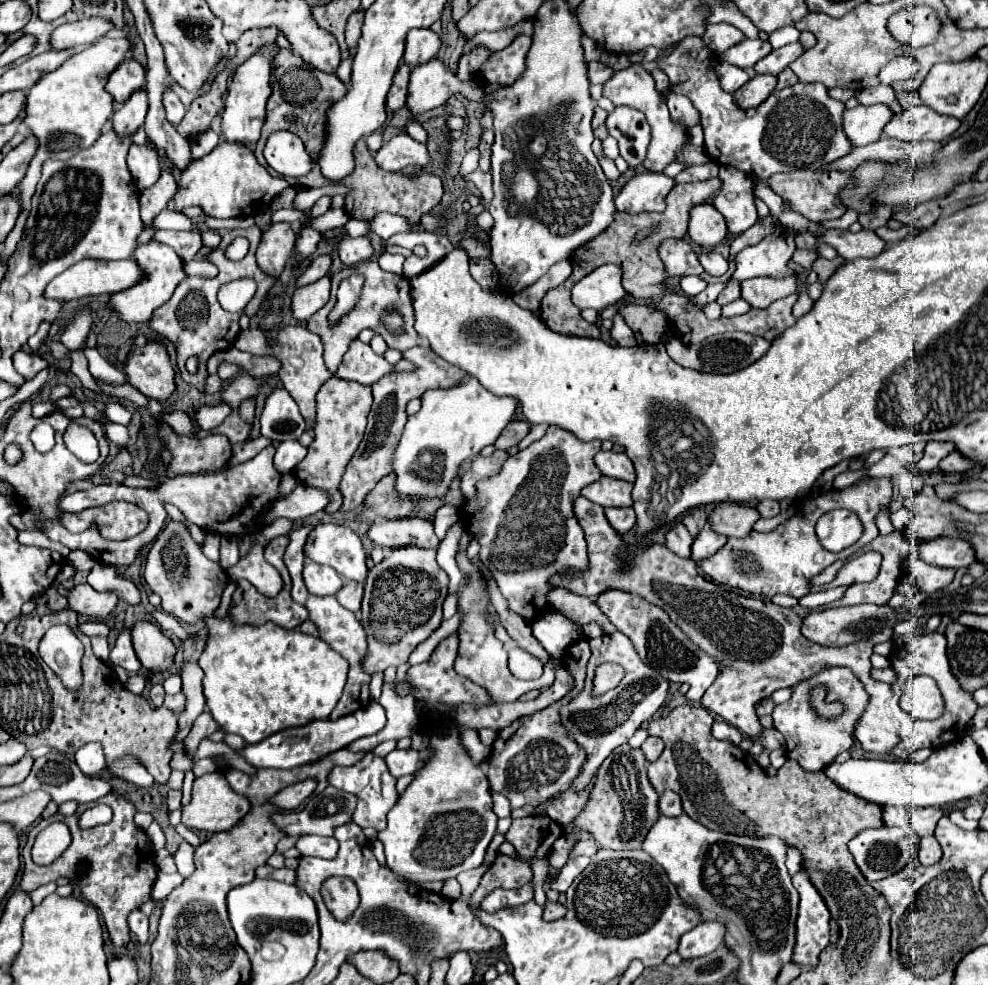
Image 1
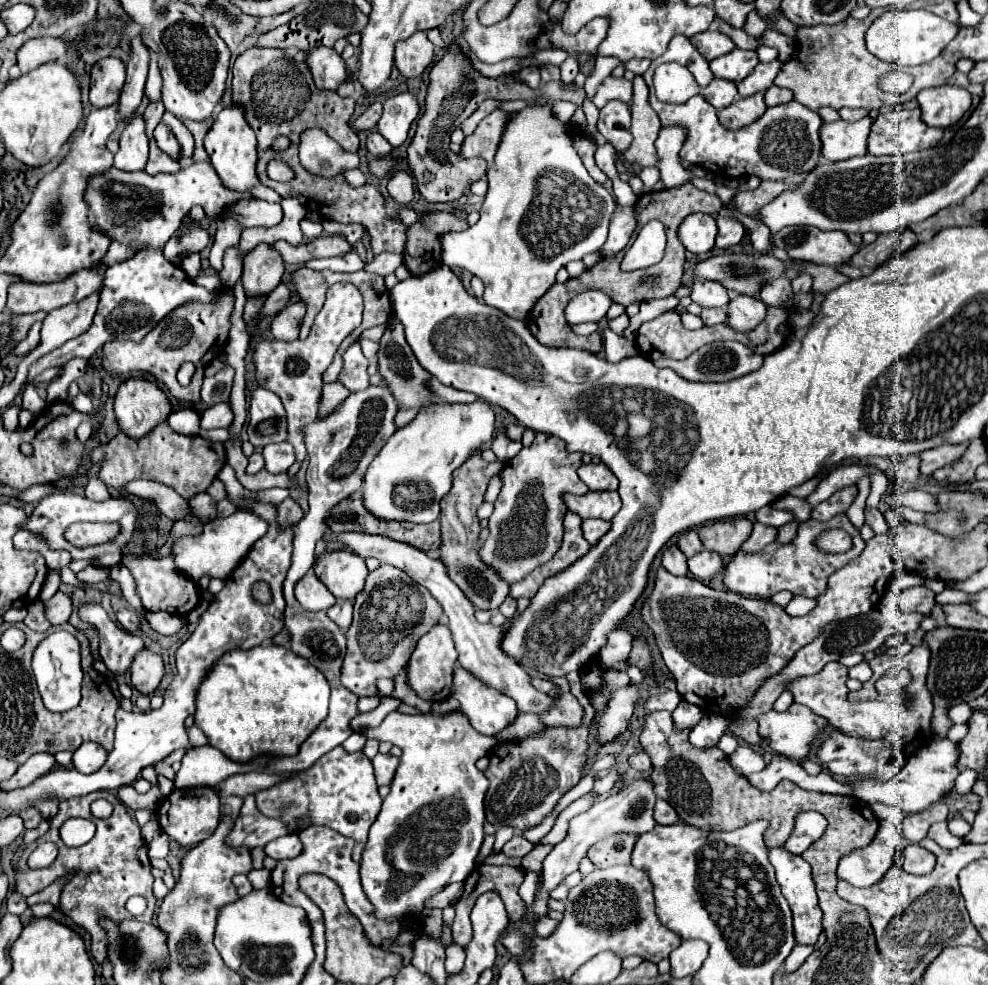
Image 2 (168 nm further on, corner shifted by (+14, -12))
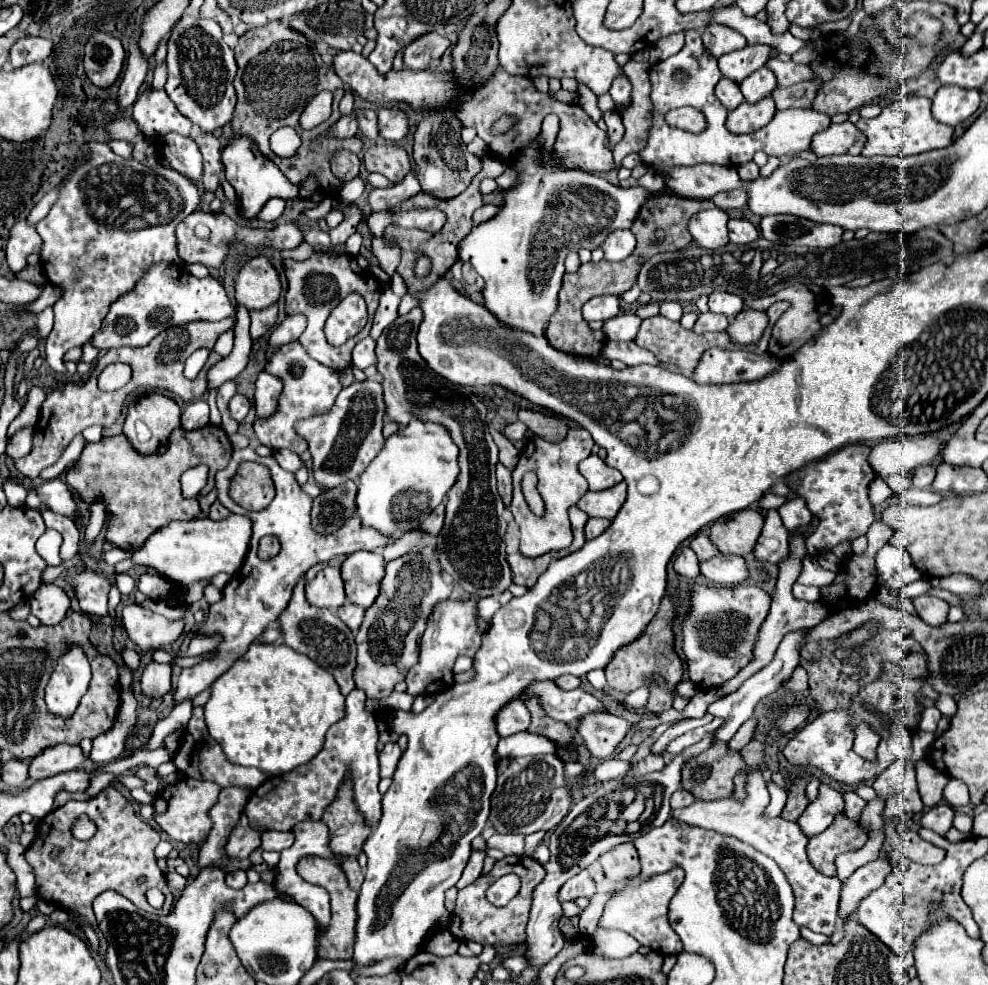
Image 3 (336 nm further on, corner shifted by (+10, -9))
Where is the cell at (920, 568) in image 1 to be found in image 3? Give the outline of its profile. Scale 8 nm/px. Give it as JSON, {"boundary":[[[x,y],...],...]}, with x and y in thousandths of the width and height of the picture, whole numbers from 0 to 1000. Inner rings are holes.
{"boundary":[[[934,603],[934,605],[928,605],[928,607],[922,607],[924,615],[926,615],[926,621],[928,625],[942,634],[942,636],[952,636],[956,634],[956,625],[959,625],[959,617],[961,613],[956,609],[950,609],[950,607],[944,607],[940,603]]]}

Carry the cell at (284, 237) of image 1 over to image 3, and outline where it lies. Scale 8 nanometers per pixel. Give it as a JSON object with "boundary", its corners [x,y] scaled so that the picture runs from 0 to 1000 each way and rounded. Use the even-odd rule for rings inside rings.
{"boundary":[[[268,260],[246,268],[238,284],[238,305],[252,315],[264,315],[278,309],[284,298],[284,284],[278,270]]]}

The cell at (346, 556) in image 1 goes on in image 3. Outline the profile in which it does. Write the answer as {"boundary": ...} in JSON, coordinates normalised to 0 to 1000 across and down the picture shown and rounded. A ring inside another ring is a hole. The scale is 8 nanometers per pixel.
{"boundary":[[[359,560],[353,562],[345,573],[345,587],[349,591],[351,609],[373,617],[384,601],[390,571],[386,562],[380,560]]]}

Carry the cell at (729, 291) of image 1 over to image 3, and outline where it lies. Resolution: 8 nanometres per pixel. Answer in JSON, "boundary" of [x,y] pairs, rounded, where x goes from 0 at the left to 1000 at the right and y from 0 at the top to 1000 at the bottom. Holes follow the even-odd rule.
{"boundary":[[[716,317],[716,319],[707,319],[701,335],[705,339],[712,339],[712,337],[722,337],[722,335],[736,335],[736,331],[738,331],[738,323],[734,319]]]}

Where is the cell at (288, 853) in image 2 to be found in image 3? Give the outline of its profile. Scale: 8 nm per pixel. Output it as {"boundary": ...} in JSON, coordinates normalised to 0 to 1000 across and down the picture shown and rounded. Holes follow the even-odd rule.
{"boundary":[[[270,843],[264,849],[264,861],[272,863],[272,865],[284,865],[288,861],[295,861],[299,855],[299,847],[297,845],[278,845],[278,843]]]}

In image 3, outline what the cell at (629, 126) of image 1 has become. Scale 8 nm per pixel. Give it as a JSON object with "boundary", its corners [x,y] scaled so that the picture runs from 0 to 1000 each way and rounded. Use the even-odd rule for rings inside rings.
{"boundary":[[[633,77],[620,81],[618,89],[616,89],[616,95],[620,99],[620,104],[629,110],[629,108],[635,108],[639,104],[639,85]]]}

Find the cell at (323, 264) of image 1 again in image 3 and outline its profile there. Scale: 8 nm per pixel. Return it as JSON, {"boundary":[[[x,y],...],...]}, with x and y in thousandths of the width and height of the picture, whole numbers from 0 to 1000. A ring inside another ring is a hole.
{"boundary":[[[274,309],[274,311],[266,313],[266,315],[254,315],[252,317],[254,319],[254,343],[256,345],[264,343],[268,337],[272,337],[278,331],[280,317],[282,317],[280,309]]]}

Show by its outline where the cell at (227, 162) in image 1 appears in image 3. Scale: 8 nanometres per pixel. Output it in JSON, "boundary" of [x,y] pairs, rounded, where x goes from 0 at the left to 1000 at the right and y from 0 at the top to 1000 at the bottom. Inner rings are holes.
{"boundary":[[[102,144],[84,146],[82,154],[92,156],[90,164],[80,169],[78,175],[66,185],[52,215],[37,227],[37,236],[44,242],[41,268],[46,280],[52,288],[66,292],[62,305],[58,305],[54,311],[56,331],[46,347],[46,365],[50,374],[60,382],[68,380],[64,359],[70,353],[84,351],[102,333],[102,325],[106,323],[114,305],[131,296],[151,268],[163,264],[171,268],[183,266],[177,252],[177,231],[187,219],[191,219],[191,215],[197,215],[205,203],[205,193],[201,193],[197,185],[193,185],[183,175],[177,175],[175,171],[153,171],[139,162],[127,162],[114,156],[110,146]]]}

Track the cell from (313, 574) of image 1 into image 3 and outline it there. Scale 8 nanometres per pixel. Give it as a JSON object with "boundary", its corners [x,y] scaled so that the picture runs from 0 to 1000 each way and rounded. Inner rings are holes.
{"boundary":[[[337,575],[327,577],[315,591],[311,591],[309,605],[313,613],[317,615],[341,619],[349,611],[347,589],[345,589],[343,577],[337,577]]]}

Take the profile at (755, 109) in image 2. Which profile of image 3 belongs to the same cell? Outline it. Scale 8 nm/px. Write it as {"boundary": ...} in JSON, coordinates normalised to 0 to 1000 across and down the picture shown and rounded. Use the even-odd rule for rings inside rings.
{"boundary":[[[774,97],[772,102],[758,106],[752,104],[736,118],[736,132],[742,136],[760,136],[774,128],[784,116],[784,104],[780,97]]]}

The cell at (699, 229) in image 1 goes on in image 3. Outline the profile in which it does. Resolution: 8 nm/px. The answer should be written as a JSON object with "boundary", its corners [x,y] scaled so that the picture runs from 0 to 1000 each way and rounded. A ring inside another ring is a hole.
{"boundary":[[[722,211],[722,213],[712,213],[712,215],[705,215],[703,219],[699,219],[695,231],[707,252],[724,254],[738,246],[736,223],[738,223],[738,219],[732,213]]]}

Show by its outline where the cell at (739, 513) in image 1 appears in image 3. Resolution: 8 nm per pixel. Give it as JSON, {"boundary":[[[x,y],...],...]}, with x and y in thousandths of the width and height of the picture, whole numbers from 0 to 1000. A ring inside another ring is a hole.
{"boundary":[[[756,516],[742,524],[734,524],[720,534],[720,550],[732,562],[754,564],[762,558],[772,536],[772,524],[766,518]]]}

